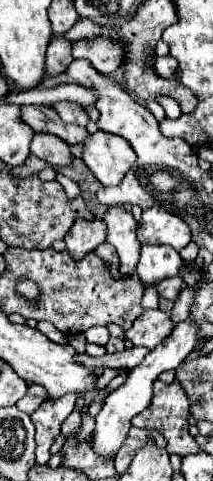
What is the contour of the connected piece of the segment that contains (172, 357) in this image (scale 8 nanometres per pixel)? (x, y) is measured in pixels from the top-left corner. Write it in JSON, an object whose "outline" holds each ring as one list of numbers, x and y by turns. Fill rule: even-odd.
{"outline":[[187,318,185,322,177,324,173,328,171,336,167,336,155,350,151,350,145,356,145,360,127,374,127,380,105,398,105,404,103,404,101,412,97,414,97,426,95,426,95,434,93,434,93,448,97,454,103,454,103,456,117,454,117,450,125,442,127,432,131,428,131,418,135,414,143,412,151,404,151,394,153,394,151,388,153,388,153,382,157,380,157,376,165,370,175,370,183,362,183,358,187,358,187,354,190,354,191,350,195,348,195,342,197,342,197,324,191,318]]}

